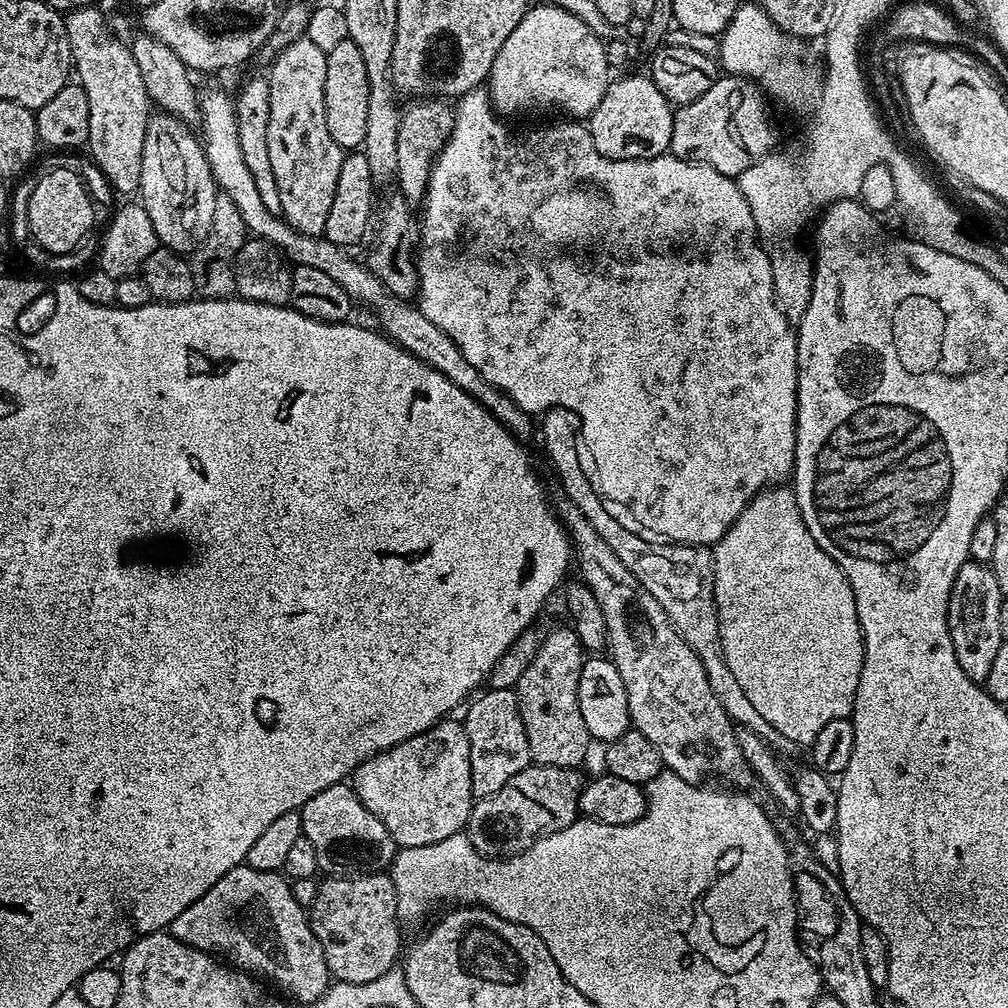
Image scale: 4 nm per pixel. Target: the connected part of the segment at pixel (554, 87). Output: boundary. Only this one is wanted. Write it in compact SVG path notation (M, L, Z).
M544 4L541 8L536 6L529 7L525 12L522 22L518 22L518 26L514 26L514 34L510 34L510 38L506 38L506 42L502 42L502 50L498 50L498 54L494 58L494 66L492 73L489 74L486 81L486 91L492 97L492 107L497 113L512 112L517 108L520 112L532 112L535 108L541 108L544 112L561 112L564 118L587 118L592 115L592 111L598 106L598 102L602 102L602 98L606 94L610 83L610 69L606 62L606 54L604 53L605 41L599 40L592 33L592 28L584 20L579 20L572 12L563 12L560 8L555 8L552 4Z

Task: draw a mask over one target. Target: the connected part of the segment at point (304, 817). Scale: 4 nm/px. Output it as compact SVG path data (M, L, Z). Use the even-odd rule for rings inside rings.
M341 782L314 794L299 808L300 831L310 838L314 850L318 850L321 869L335 870L337 873L359 873L369 865L376 870L384 870L391 865L398 846L386 826L362 802L347 783ZM372 860L372 864L370 863Z

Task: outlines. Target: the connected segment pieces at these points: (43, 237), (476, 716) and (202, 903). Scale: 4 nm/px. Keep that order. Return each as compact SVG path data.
M53 167L53 172L48 172L37 179L34 186L34 194L30 194L28 203L28 230L31 239L35 240L53 257L60 256L63 252L72 252L80 244L80 239L92 228L92 208L94 201L85 188L80 178L79 171L72 171L69 168Z
M493 686L488 690L489 692L481 691L475 697L477 700L473 699L467 705L468 713L462 716L466 738L470 742L470 782L472 795L476 798L502 790L502 786L506 786L506 782L510 782L514 774L533 763L530 742L526 742L526 730L522 726L515 691L512 688Z
M247 863L239 864L234 870L222 874L222 878L218 878L218 882L214 882L214 886L198 898L198 902L186 906L186 910L174 918L170 931L183 944L215 954L269 985L277 984L286 995L301 1000L304 1006L311 1006L327 990L330 973L322 946L312 929L309 913L305 905L303 908L296 901L291 887L293 885L280 872L263 872L248 867Z

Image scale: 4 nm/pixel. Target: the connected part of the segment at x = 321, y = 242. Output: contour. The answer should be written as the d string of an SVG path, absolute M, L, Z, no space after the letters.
M212 92L208 97L205 95L200 101L198 124L199 127L204 127L204 136L202 135L204 153L212 167L212 176L216 180L216 185L225 195L234 198L234 204L241 211L242 220L246 222L248 231L253 237L274 245L281 256L293 265L314 266L326 274L330 274L330 278L334 278L334 282L338 282L338 286L342 286L342 290L346 290L346 294L353 302L357 305L365 303L368 307L373 308L375 314L380 318L381 325L379 324L379 327L388 339L395 340L401 348L405 348L407 352L411 352L419 360L426 362L446 378L450 378L450 382L454 382L454 386L466 390L466 394L473 396L497 422L504 425L513 437L524 438L524 435L532 428L531 422L528 421L531 420L529 413L523 412L506 393L499 392L491 384L486 383L478 374L478 370L474 370L474 366L470 366L470 362L466 362L462 350L458 350L458 346L452 341L450 334L446 334L446 330L438 330L438 326L434 326L434 322L430 322L430 318L426 318L426 314L422 314L419 307L394 298L394 294L390 294L384 289L382 282L373 275L368 267L361 261L359 264L358 261L352 260L353 253L349 249L338 246L320 236L302 234L290 227L277 213L266 210L266 204L262 202L262 196L258 194L254 174L250 174L250 170L246 166L246 158L242 158L242 146L236 125L236 111L230 96L228 98L224 92Z

